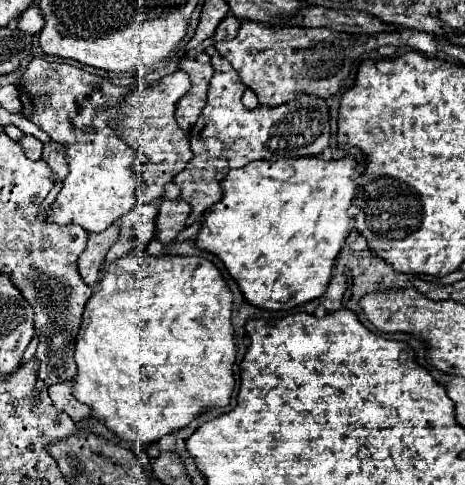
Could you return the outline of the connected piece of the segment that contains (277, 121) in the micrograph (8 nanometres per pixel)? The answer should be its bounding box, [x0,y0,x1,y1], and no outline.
[174,46,330,226]

